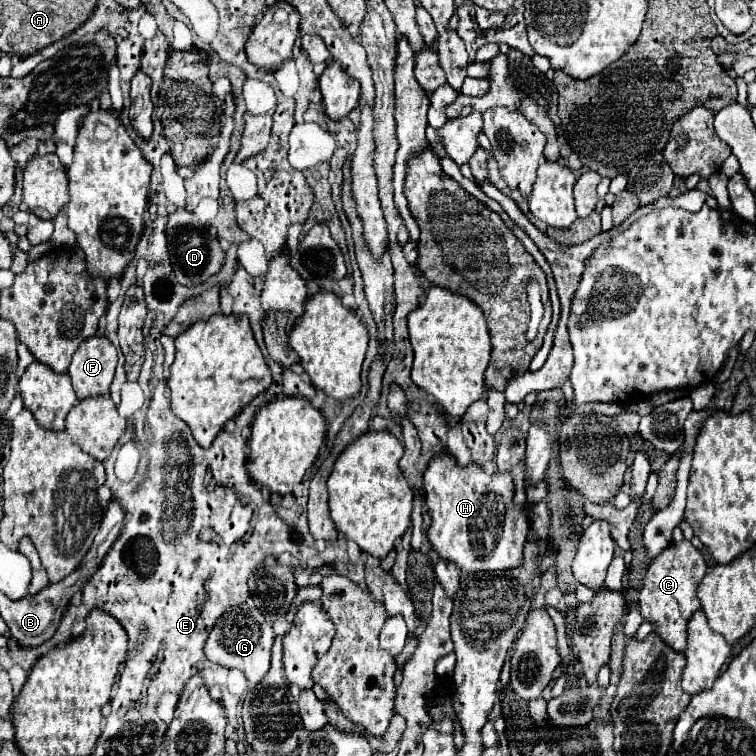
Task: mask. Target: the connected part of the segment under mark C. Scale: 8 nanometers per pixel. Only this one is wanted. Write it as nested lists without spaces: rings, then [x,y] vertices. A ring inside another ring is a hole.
[[[688,540],[682,542],[672,542],[668,548],[658,554],[648,570],[646,578],[642,582],[640,590],[640,614],[644,620],[650,620],[654,624],[654,632],[668,642],[676,652],[686,650],[686,628],[690,616],[700,608],[700,600],[696,596],[696,586],[706,574],[706,562],[700,550],[696,550]]]

